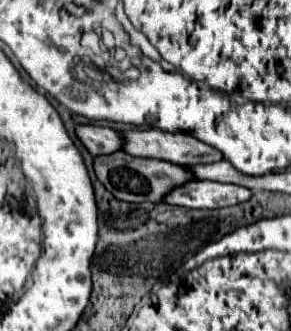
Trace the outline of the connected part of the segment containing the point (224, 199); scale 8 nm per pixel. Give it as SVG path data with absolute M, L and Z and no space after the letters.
M211 180L187 182L187 186L179 186L171 194L165 196L163 202L185 208L225 208L235 206L251 198L251 190L237 184L221 184Z

